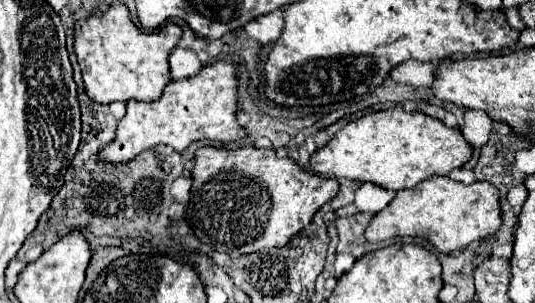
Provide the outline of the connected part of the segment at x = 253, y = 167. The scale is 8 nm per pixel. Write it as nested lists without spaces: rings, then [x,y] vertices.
[[[203,146],[195,154],[195,168],[193,168],[193,186],[191,198],[185,212],[187,224],[193,228],[199,240],[213,246],[219,252],[237,256],[249,254],[273,246],[285,246],[295,234],[305,230],[315,212],[329,200],[333,200],[339,192],[339,182],[335,178],[325,178],[319,174],[311,174],[295,164],[289,156],[279,158],[271,148],[255,148],[255,146],[241,146],[241,148],[225,148],[225,146]]]

